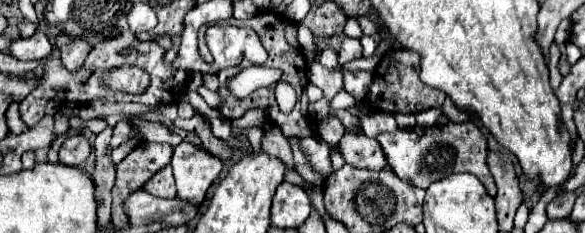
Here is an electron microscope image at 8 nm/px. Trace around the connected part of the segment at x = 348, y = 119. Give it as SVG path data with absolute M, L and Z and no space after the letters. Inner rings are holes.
M340 110L338 112L331 111L330 113L337 116L346 128L354 127L357 129L361 129L359 119L353 116L352 114L350 114L348 111Z

